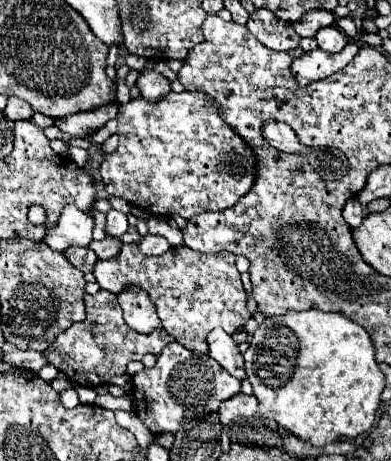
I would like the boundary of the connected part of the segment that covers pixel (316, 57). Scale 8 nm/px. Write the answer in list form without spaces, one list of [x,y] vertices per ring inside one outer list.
[[[353,40],[337,54],[329,54],[329,52],[323,52],[323,50],[313,50],[313,52],[303,54],[301,58],[297,58],[293,62],[291,70],[297,78],[297,82],[301,86],[307,86],[311,82],[323,80],[323,78],[343,70],[355,58],[357,52],[359,52],[359,44],[353,42]]]

